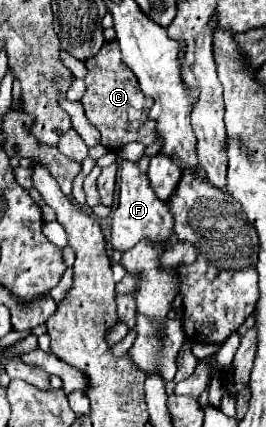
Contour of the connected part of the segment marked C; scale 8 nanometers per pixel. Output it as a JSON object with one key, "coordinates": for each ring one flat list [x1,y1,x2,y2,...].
{"coordinates":[[106,41,98,55,86,61,88,75,86,75,86,95,82,97,82,105,86,111,88,121,100,129,102,145,112,151,120,151,126,143,140,141,150,145,156,139,156,123,148,117,152,99,142,95,138,87,138,79,130,67,124,65,120,59,120,49,116,41]]}

